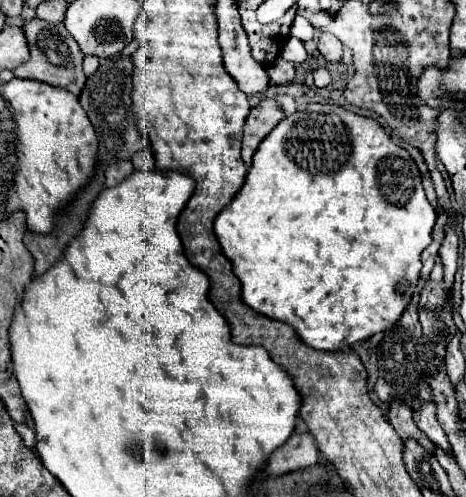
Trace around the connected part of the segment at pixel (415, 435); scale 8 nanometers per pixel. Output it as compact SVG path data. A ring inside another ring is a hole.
M394 401L390 405L390 415L388 415L388 421L396 427L396 433L400 435L400 439L416 439L428 453L434 455L434 443L416 427L414 423L414 417L412 417L412 411L408 407L404 407L404 403L398 403Z

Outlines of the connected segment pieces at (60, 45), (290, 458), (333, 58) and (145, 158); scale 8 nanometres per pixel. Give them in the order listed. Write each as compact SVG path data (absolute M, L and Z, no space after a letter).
M36 17L32 21L24 21L24 31L30 43L30 61L26 65L16 67L14 75L22 79L36 79L54 87L68 89L72 95L80 95L86 83L86 75L82 71L84 55L78 43L74 43L72 35L66 31L66 27L62 23L46 23Z
M294 433L274 455L270 455L270 463L266 467L268 475L284 475L296 469L306 469L316 465L320 457L318 443L314 441L312 433Z
M320 33L318 48L329 64L338 63L342 59L342 43L330 33Z
M150 145L144 147L144 149L132 159L132 163L134 163L134 169L136 169L136 171L154 171L154 157L152 157Z

